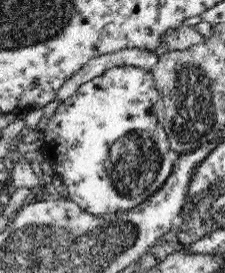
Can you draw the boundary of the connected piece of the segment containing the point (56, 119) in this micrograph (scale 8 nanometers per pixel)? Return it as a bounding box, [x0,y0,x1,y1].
[43,65,177,216]

